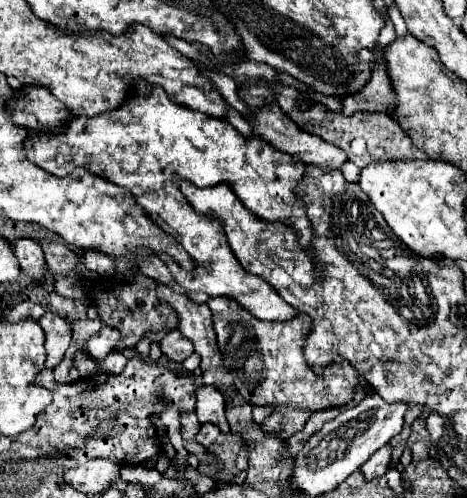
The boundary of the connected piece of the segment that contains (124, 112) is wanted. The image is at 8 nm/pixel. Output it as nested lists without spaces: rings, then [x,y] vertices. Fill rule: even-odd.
[[[144,81],[134,85],[134,97],[122,107],[96,117],[76,117],[56,135],[34,133],[24,149],[34,165],[54,177],[68,177],[74,167],[84,167],[128,189],[150,219],[158,227],[168,229],[198,263],[198,267],[188,273],[176,263],[166,263],[178,285],[186,291],[204,291],[208,297],[230,297],[264,321],[288,321],[298,315],[264,279],[240,267],[222,233],[222,223],[216,217],[198,215],[174,183],[174,175],[182,181],[188,179],[190,183],[201,184],[198,187],[226,183],[256,217],[290,225],[298,233],[298,243],[304,247],[312,241],[312,229],[306,217],[306,205],[302,205],[302,199],[294,193],[306,173],[302,161],[294,161],[294,157],[266,145],[262,139],[242,137],[226,121],[180,107],[160,87],[144,85]],[[162,165],[168,165],[168,173],[164,173]]]

